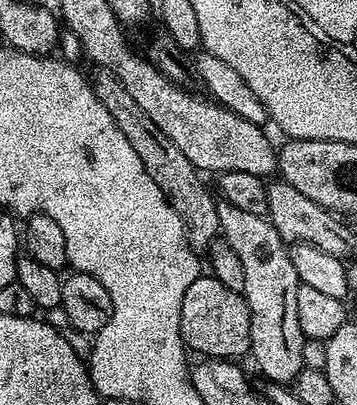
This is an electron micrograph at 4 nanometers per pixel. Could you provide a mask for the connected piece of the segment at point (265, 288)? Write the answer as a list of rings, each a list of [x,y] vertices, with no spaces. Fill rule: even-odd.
[[[221,199],[218,203],[220,236],[238,254],[246,274],[242,293],[250,310],[251,359],[256,359],[262,375],[273,385],[291,385],[296,375],[305,368],[302,346],[306,337],[298,322],[298,286],[300,279],[290,262],[289,245],[274,230],[267,216],[250,214]]]

